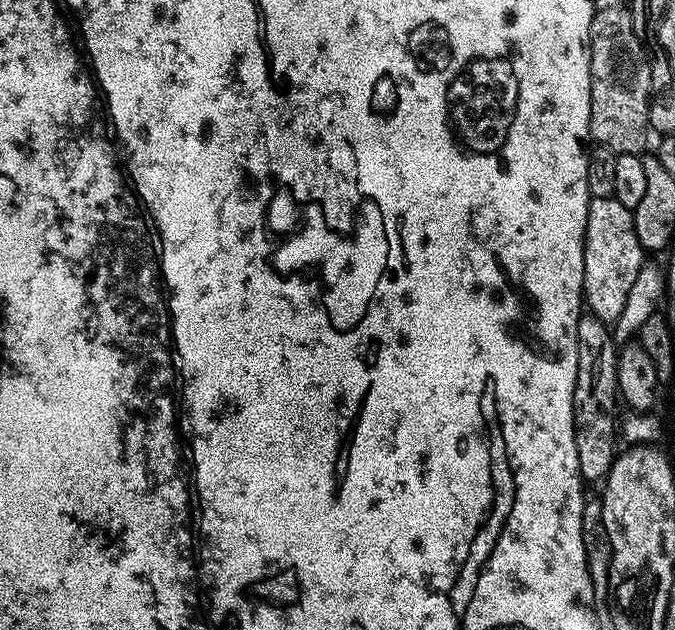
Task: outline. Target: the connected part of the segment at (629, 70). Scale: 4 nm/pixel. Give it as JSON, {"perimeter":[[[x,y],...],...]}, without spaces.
{"perimeter":[[[627,7],[604,8],[592,17],[592,31],[590,33],[590,94],[592,95],[592,109],[588,130],[591,139],[597,145],[608,147],[617,154],[640,154],[645,151],[644,143],[650,137],[648,126],[648,107],[652,97],[652,66],[649,53],[644,53],[645,41],[634,30],[632,13]]]}

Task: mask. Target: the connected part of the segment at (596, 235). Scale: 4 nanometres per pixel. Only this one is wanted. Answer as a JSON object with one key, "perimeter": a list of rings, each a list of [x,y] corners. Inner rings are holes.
{"perimeter":[[[615,196],[591,197],[588,202],[588,221],[584,235],[584,298],[587,311],[605,322],[614,322],[623,313],[626,298],[646,263],[646,253],[638,242],[632,214],[633,209],[622,206],[622,202],[618,202]]]}

